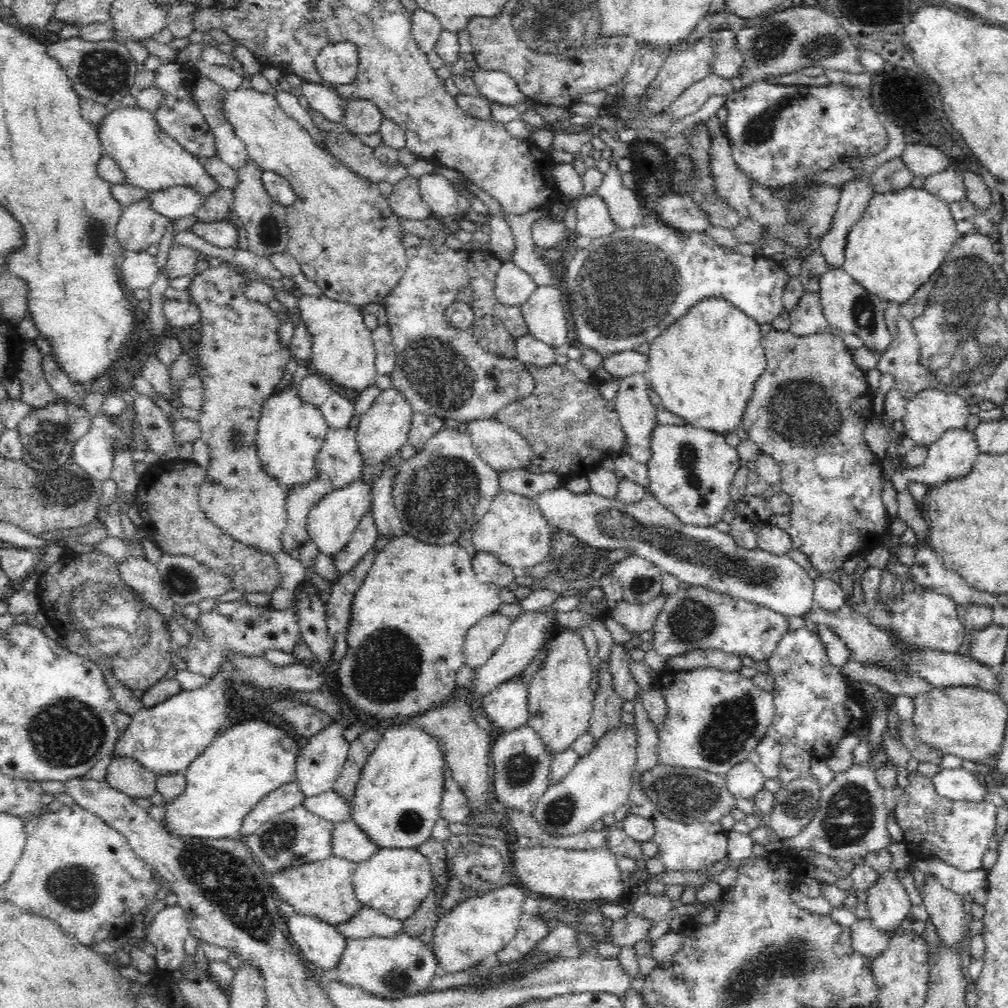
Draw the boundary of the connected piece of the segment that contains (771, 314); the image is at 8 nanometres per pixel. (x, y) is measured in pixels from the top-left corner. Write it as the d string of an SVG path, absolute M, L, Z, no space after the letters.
M644 141L633 145L634 152L629 158L634 161L633 171L641 182L638 190L639 202L645 210L647 224L632 229L620 228L610 235L591 239L567 262L565 301L574 318L578 342L592 348L603 359L618 352L636 350L640 344L658 338L666 327L686 315L690 308L709 299L728 301L731 306L755 319L760 325L771 323L784 309L783 295L791 282L789 274L779 262L770 257L760 259L757 254L736 254L734 249L720 246L704 232L688 232L688 236L681 236L674 228L664 227L664 223L654 212L653 204L662 194L670 195L671 190L674 191L673 187L678 186L681 181L673 178L672 161L664 157L664 151L659 144Z

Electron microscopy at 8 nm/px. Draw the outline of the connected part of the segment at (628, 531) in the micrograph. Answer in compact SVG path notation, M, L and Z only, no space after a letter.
M642 464L642 486L645 495L641 498L641 501L626 504L616 497L610 498L597 495L590 489L584 493L575 494L564 488L556 488L556 490L548 490L548 492L536 496L536 503L538 503L540 510L543 511L543 515L549 523L568 529L576 536L582 537L582 540L586 543L604 551L629 550L630 554L650 561L662 572L673 574L681 582L723 592L771 608L787 617L802 617L808 609L814 606L814 579L808 576L808 571L802 566L798 565L788 555L776 556L759 548L746 550L746 548L742 548L736 543L729 533L718 531L714 526L701 527L682 522L678 515L670 511L666 505L660 503L660 499L654 495L654 491L650 487L648 474L647 464Z

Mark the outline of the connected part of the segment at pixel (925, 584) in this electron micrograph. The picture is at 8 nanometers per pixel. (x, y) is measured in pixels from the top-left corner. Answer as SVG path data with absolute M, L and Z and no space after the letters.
M922 545L917 550L910 569L910 580L917 586L951 597L957 605L968 603L996 604L997 595L972 588L956 572L946 568L942 557L931 546Z

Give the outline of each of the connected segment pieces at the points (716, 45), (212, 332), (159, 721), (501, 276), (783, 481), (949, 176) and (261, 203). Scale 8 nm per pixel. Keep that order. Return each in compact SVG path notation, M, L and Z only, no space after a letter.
M735 27L729 30L721 28L715 31L711 38L713 45L713 57L711 58L710 70L718 76L731 79L739 73L743 58L735 46Z
M230 263L210 265L201 274L192 275L188 292L202 313L200 338L196 348L198 375L202 381L203 406L198 412L201 439L209 449L210 462L206 469L206 480L199 489L199 507L218 528L232 538L257 548L274 553L282 551L282 533L287 527L287 493L264 471L257 455L257 428L263 404L275 392L283 377L286 362L291 356L286 345L280 342L278 328L280 313L262 304L248 300L240 291L242 282L257 281L256 273L246 274L234 269Z
M218 674L206 687L184 693L157 705L152 709L142 708L132 715L126 730L118 737L114 747L114 759L136 758L145 768L157 776L186 772L188 766L210 746L222 732L228 720L224 692L227 688L224 678Z
M512 261L505 262L495 278L494 297L504 306L521 306L536 288L537 285L527 272L520 270Z
M772 330L763 334L761 343L767 366L754 384L754 394L746 406L741 426L749 439L780 466L780 482L769 485L763 497L769 499L775 494L786 493L792 499L791 511L770 516L769 524L783 528L792 537L793 548L806 554L814 570L830 576L837 573L848 558L869 554L882 544L886 534L891 533L893 519L882 502L887 467L872 452L863 436L867 420L874 413L867 375L856 366L842 334L834 330L810 336Z
M952 168L928 176L923 188L948 204L967 198L962 174Z
M251 160L251 162L239 170L241 182L234 191L232 211L236 213L235 218L249 243L247 250L254 252L262 258L274 258L278 254L288 253L288 242L290 242L289 229L287 226L287 208L275 202L264 188L261 176L262 170Z

